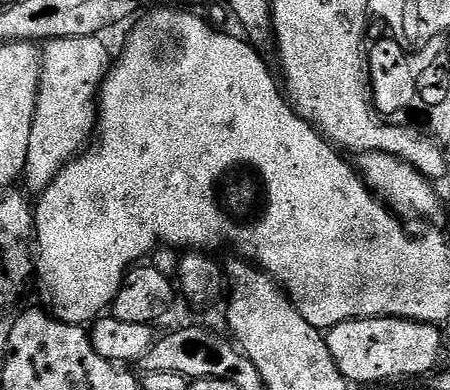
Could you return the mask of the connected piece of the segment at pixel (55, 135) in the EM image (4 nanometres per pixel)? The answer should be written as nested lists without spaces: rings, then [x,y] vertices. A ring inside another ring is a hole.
[[[92,35],[50,39],[44,44],[35,117],[31,121],[31,145],[27,145],[27,165],[23,176],[24,190],[30,196],[41,196],[51,181],[55,181],[62,167],[82,154],[94,138],[101,80],[111,66],[111,55],[109,59],[103,40]]]

